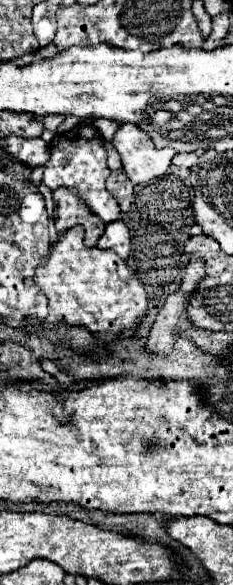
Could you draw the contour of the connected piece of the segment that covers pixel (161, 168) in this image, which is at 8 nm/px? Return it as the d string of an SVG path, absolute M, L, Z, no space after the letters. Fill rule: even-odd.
M123 123L111 143L121 157L125 175L133 183L147 183L161 177L169 169L175 155L175 151L169 147L155 149L149 135L145 135L145 131L133 123Z

